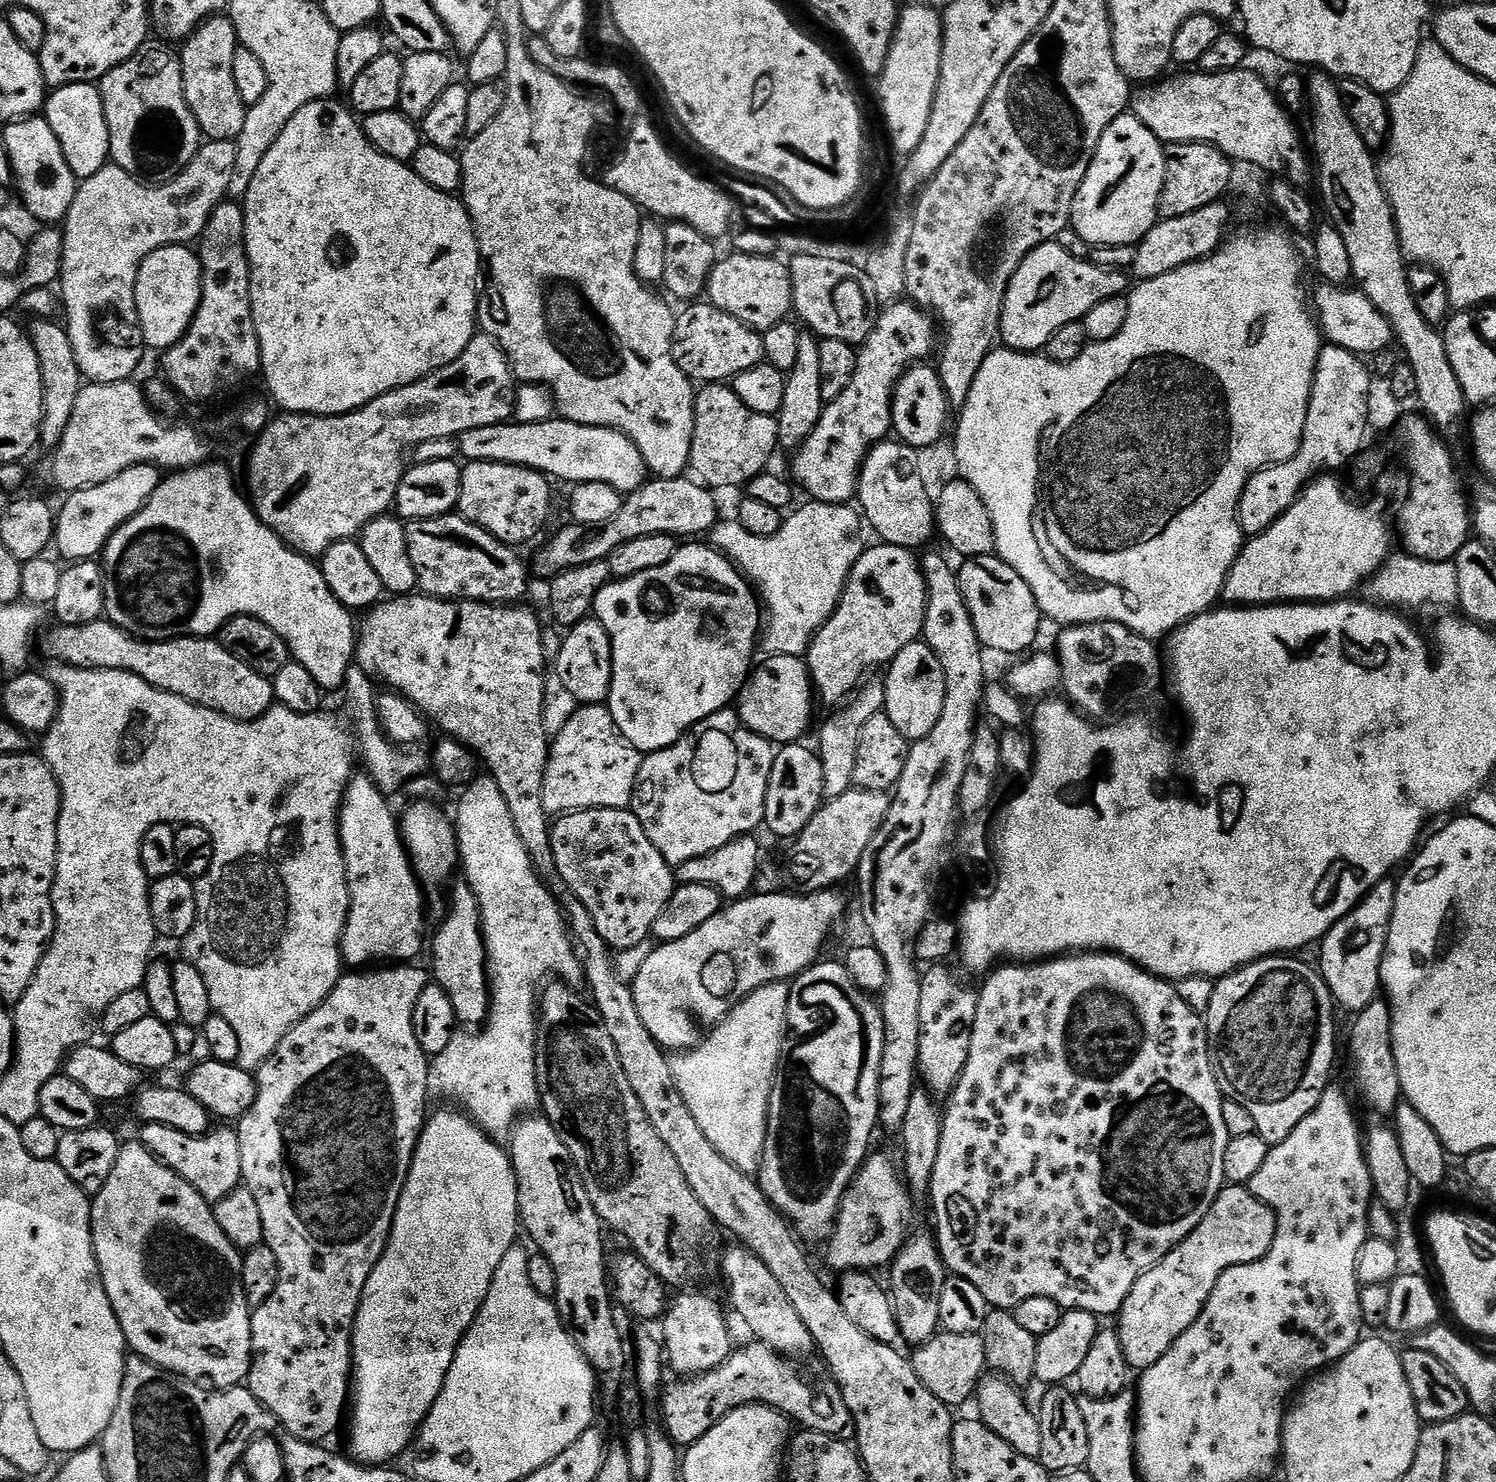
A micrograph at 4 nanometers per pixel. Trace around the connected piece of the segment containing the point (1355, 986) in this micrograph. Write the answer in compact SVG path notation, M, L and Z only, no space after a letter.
M1396 880L1378 882L1362 899L1319 941L1318 971L1330 990L1333 1001L1349 1014L1366 1010L1378 999L1381 991L1380 963L1388 944L1388 923L1394 914Z

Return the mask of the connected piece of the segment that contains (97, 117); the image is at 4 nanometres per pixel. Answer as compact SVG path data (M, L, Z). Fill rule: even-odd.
M71 84L51 89L47 93L42 115L48 121L50 130L54 130L54 138L58 138L58 146L62 146L62 154L66 154L66 162L77 181L98 174L98 170L110 163L110 130L106 126L106 114L96 84Z

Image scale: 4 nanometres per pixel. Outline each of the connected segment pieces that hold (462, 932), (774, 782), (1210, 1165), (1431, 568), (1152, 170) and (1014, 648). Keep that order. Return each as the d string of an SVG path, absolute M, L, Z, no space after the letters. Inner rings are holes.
M466 883L459 884L448 900L448 917L441 922L440 929L432 940L430 972L434 983L446 990L450 1006L454 1006L457 1021L464 1026L480 1026L487 1021L490 1003L484 933L480 930L480 910L476 906L476 896Z
M804 742L783 745L774 758L766 786L763 827L769 828L776 836L795 838L802 830L806 830L810 818L814 818L825 799L824 775L819 755L813 749L811 752Z
M1093 950L1079 954L1065 954L1059 958L1044 958L1039 962L1008 962L989 971L986 979L988 981L985 982L984 989L981 987L978 992L978 1014L974 1014L974 1026L970 1034L970 1058L966 1058L966 1066L958 1078L956 1089L947 1097L948 1108L946 1104L942 1112L944 1125L938 1146L938 1162L932 1171L930 1201L932 1200L932 1212L936 1215L934 1239L936 1247L940 1250L940 1259L943 1260L945 1269L951 1275L966 1278L966 1282L971 1282L982 1293L982 1298L986 1298L988 1305L996 1310L1011 1310L1018 1306L1018 1302L1026 1302L1026 1298L1054 1298L1054 1302L1058 1302L1062 1310L1077 1308L1086 1310L1097 1318L1115 1317L1126 1302L1134 1282L1138 1282L1141 1274L1154 1267L1162 1258L1166 1258L1170 1250L1177 1248L1196 1229L1198 1222L1206 1218L1210 1206L1226 1184L1222 1170L1222 1158L1226 1154L1226 1146L1230 1139L1226 1122L1222 1122L1222 1106L1226 1097L1220 1092L1218 1082L1214 1078L1212 1063L1208 1057L1208 1029L1205 1017L1199 1012L1190 1010L1190 1006L1186 1006L1186 1002L1178 998L1175 983L1152 976L1144 968L1130 963L1125 956L1110 952Z
M1396 552L1389 555L1379 571L1363 582L1360 594L1369 604L1396 610L1455 605L1458 602L1456 566L1453 561L1434 562L1409 556L1405 552Z
M1133 114L1114 118L1102 134L1094 158L1082 178L1082 186L1072 204L1071 227L1090 246L1137 245L1141 238L1156 225L1160 210L1160 195L1164 185L1165 145Z
M995 554L974 556L961 564L964 565L958 568L960 593L981 645L985 649L993 648L996 652L1027 653L1033 647L1031 644L1040 632L1040 620L1042 621L1034 590L1030 590L1030 586L1022 582L1020 575Z

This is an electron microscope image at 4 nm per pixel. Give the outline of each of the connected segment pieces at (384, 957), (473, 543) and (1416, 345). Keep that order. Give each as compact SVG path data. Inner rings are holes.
M363 774L353 775L349 781L347 790L344 792L343 802L340 805L340 846L343 850L344 870L347 876L348 898L350 905L348 907L347 924L343 930L343 936L340 939L341 959L352 968L362 968L371 964L378 964L381 962L410 962L416 957L422 948L422 892L418 886L416 876L412 870L412 866L408 860L408 856L404 850L404 846L400 840L398 826L394 818L394 814L387 802L388 799L385 793L379 789L374 780L369 775Z
M459 514L435 516L429 520L409 520L406 524L406 546L410 550L410 562L414 562L416 582L425 596L435 596L437 600L483 600L505 606L515 605L528 592L530 572L520 561L515 547L503 544L486 530L471 524Z
M1312 74L1310 78L1306 80L1306 104L1307 107L1312 107L1312 146L1310 142L1310 152L1314 157L1314 176L1319 182L1320 179L1320 200L1324 203L1324 208L1328 211L1326 216L1327 223L1334 225L1338 234L1342 236L1342 241L1346 244L1347 253L1350 256L1350 266L1352 267L1352 277L1355 287L1359 289L1362 295L1373 303L1373 305L1385 316L1386 322L1389 323L1392 328L1392 335L1395 343L1400 343L1399 351L1404 351L1403 359L1414 370L1414 379L1418 381L1418 390L1415 394L1415 399L1420 400L1419 411L1423 413L1429 424L1437 430L1443 430L1443 428L1456 428L1460 424L1460 419L1464 416L1464 408L1466 409L1466 401L1462 394L1462 386L1458 386L1458 378L1454 374L1454 370L1450 366L1450 360L1446 358L1446 346L1444 345L1444 338L1439 327L1432 325L1430 322L1426 322L1426 318L1422 318L1422 312L1418 310L1416 303L1413 300L1413 294L1408 285L1408 268L1406 267L1406 261L1404 258L1404 252L1400 248L1400 236L1396 233L1396 219L1392 214L1392 207L1388 201L1388 195L1386 194L1382 182L1380 181L1380 170L1378 167L1377 157L1374 155L1373 149L1366 146L1366 142L1362 142L1362 134L1358 134L1358 130L1354 126L1354 122L1350 122L1350 114L1346 114L1346 106L1342 102L1342 94L1340 93L1340 85L1333 77L1327 74Z

